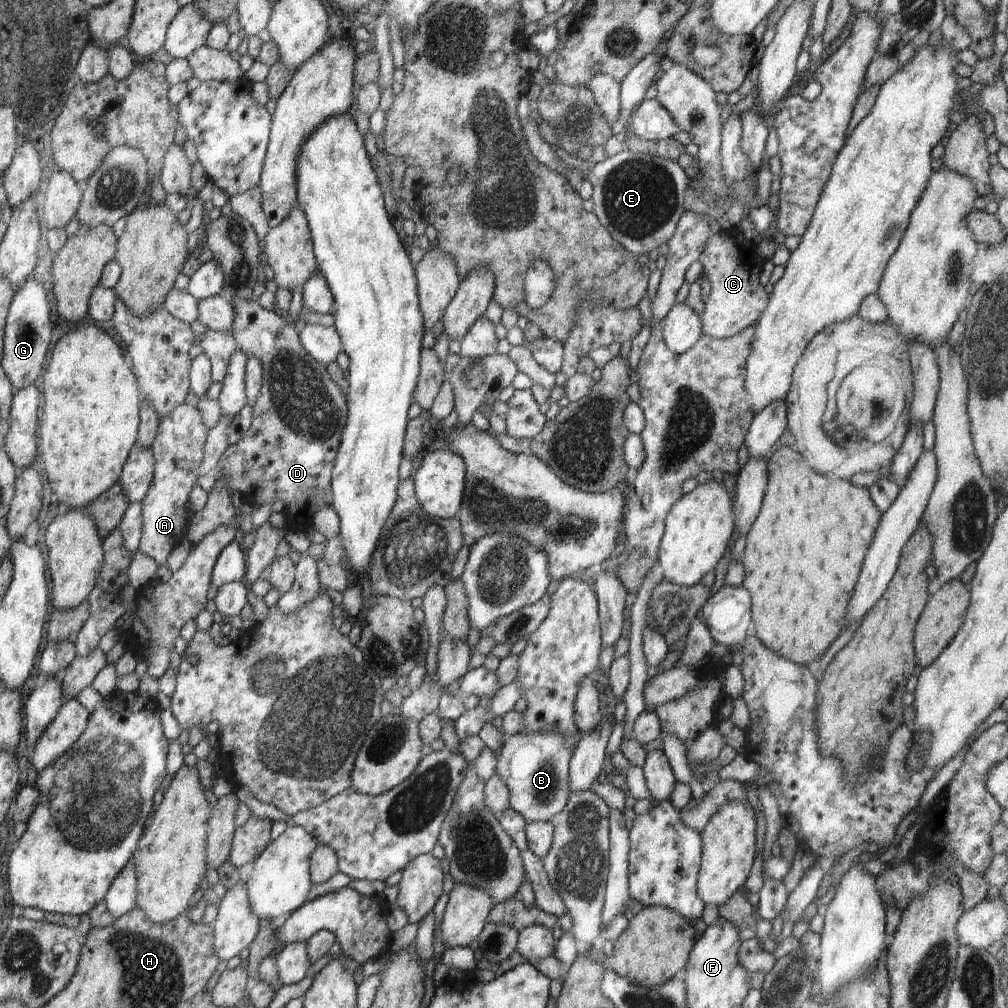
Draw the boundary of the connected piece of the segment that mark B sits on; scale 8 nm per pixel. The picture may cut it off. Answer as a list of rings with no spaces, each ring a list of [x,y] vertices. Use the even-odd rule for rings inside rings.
[[[558,729],[505,738],[495,772],[508,787],[510,808],[516,809],[527,823],[552,823],[564,810],[571,793],[569,762],[574,750],[575,744],[567,741],[567,736]]]

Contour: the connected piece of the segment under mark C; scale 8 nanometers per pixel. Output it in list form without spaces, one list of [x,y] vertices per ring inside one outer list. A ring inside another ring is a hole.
[[[730,228],[711,235],[699,261],[703,275],[711,284],[711,292],[704,302],[706,310],[700,315],[703,334],[717,339],[728,338],[754,325],[768,306],[770,295],[760,285],[759,274],[765,260],[758,254],[757,245],[747,241],[742,232]]]

